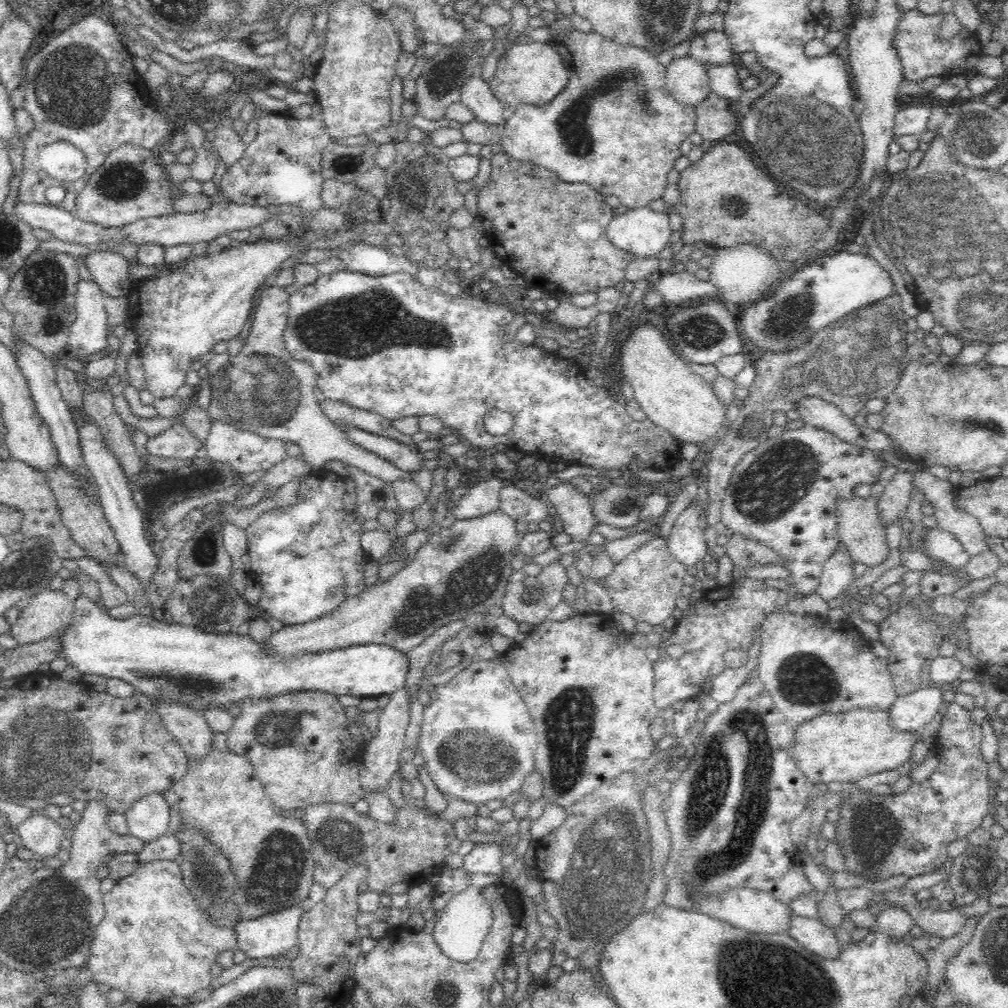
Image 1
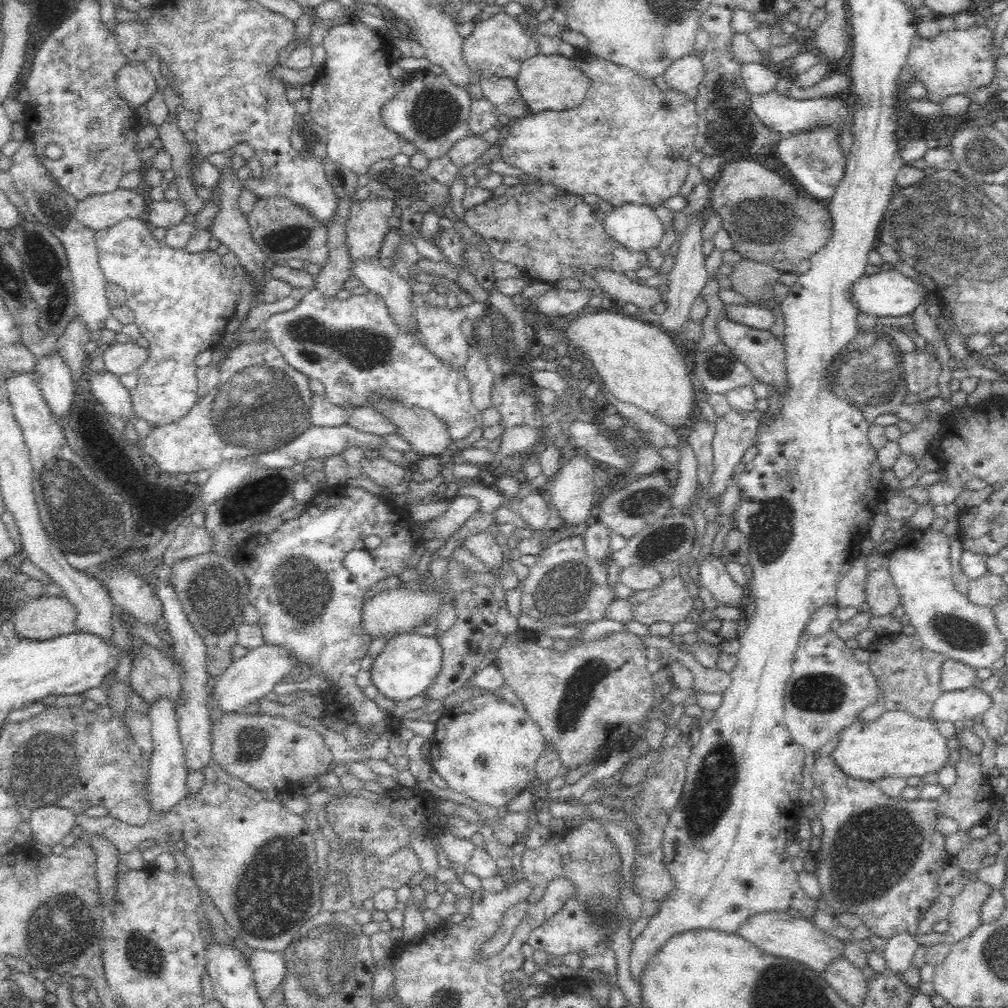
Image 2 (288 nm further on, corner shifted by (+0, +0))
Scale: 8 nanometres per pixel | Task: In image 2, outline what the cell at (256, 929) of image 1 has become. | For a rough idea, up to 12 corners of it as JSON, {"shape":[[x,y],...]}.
{"shape":[[254,950],[258,998],[266,1000],[282,986],[286,960],[280,952]]}

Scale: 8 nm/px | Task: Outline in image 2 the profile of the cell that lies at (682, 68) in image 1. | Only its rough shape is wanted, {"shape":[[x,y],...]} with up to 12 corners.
{"shape":[[696,54],[674,62],[664,78],[674,92],[694,96],[704,62]]}

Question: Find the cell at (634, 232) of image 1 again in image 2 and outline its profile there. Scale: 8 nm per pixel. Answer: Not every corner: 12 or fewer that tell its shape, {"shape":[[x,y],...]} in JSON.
{"shape":[[624,204],[604,218],[614,242],[648,252],[662,242],[654,208]]}

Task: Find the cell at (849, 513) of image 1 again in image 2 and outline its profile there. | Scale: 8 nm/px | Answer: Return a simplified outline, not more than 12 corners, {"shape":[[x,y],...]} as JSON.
{"shape":[[888,566],[868,572],[864,610],[892,616],[900,594]]}

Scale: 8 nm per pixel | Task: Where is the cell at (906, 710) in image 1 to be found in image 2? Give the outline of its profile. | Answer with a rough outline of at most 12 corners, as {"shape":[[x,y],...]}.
{"shape":[[990,688],[940,694],[936,722],[982,722],[992,706]]}

